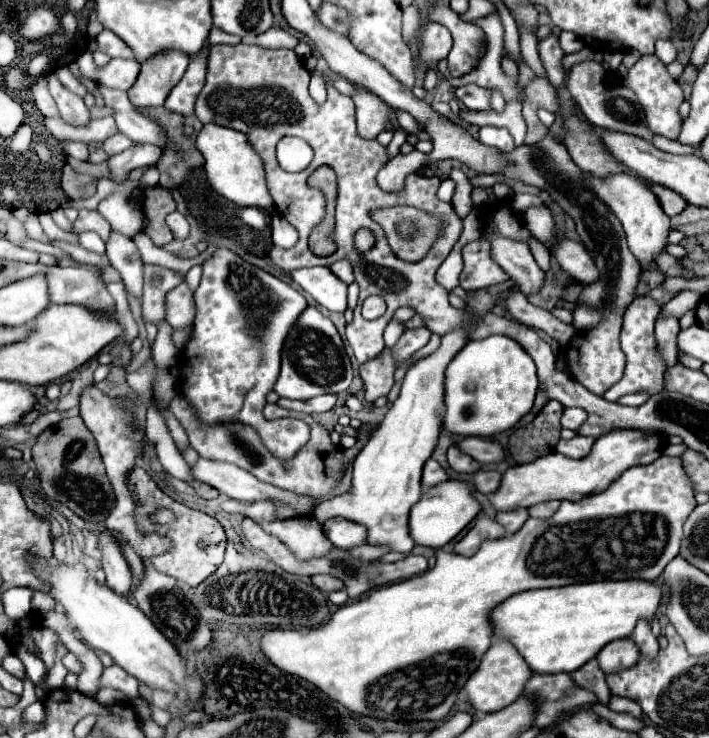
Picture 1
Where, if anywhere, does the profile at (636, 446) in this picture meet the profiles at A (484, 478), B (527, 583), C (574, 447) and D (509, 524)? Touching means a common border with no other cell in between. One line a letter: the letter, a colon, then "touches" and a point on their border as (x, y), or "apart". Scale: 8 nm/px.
A: touches (498, 485)
B: touches (611, 481)
C: touches (579, 457)
D: touches (512, 510)

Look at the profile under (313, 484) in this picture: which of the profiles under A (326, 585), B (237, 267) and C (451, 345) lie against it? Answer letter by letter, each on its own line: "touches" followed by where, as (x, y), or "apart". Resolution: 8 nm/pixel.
A: apart
B: touches (256, 431)
C: touches (367, 441)

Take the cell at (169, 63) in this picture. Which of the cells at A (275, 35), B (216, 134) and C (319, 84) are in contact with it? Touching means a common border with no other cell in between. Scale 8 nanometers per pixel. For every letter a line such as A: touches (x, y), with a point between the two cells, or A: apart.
A: apart
B: apart
C: apart

